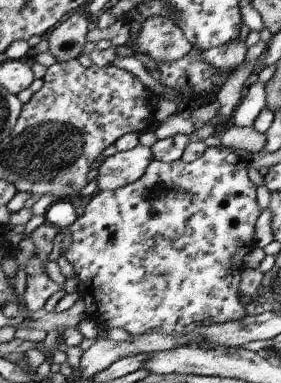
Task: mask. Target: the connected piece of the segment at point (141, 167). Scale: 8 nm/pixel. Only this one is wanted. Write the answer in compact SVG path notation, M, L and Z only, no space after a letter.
M137 144L132 150L102 157L95 165L96 189L114 190L139 179L153 160L150 147Z

